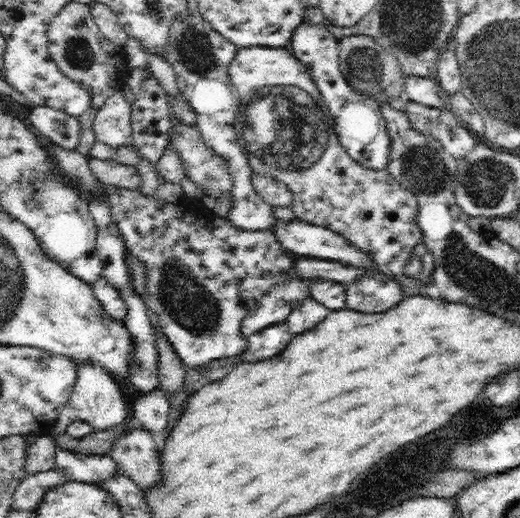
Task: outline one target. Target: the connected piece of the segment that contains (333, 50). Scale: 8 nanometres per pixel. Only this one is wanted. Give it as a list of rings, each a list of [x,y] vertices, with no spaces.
[[[303,22],[295,28],[288,46],[293,48],[293,56],[308,68],[312,81],[334,116],[334,129],[340,145],[359,164],[371,169],[386,170],[391,139],[387,135],[382,108],[373,97],[357,92],[346,81],[340,69],[339,41],[329,29]]]

